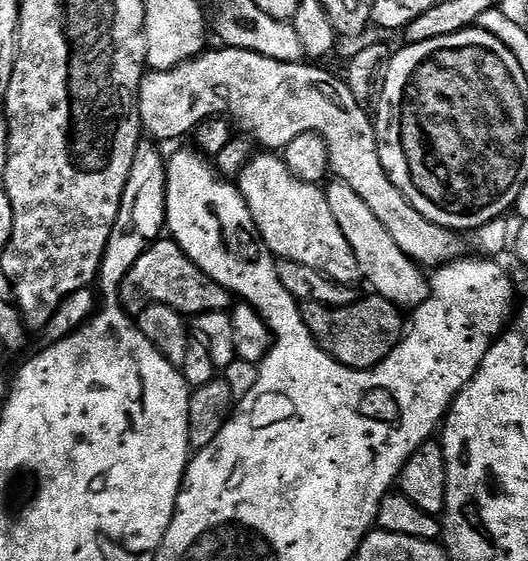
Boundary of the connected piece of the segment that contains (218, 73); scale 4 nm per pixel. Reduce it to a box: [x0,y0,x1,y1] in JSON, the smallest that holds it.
[137,47,466,267]

